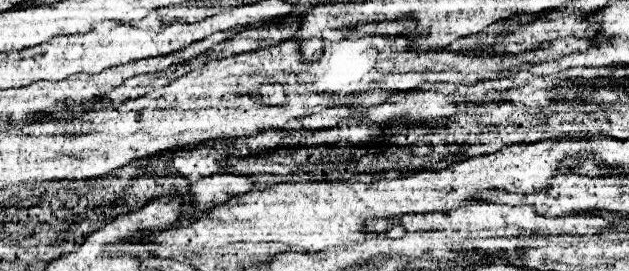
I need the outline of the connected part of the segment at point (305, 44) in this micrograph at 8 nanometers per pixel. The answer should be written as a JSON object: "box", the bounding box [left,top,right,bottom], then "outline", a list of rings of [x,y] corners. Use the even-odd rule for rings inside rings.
{"box":[302,39,324,61],"outline":[[[302,39],[302,49],[304,49],[304,57],[308,57],[308,61],[314,61],[316,57],[320,57],[324,47],[322,39]]]}

